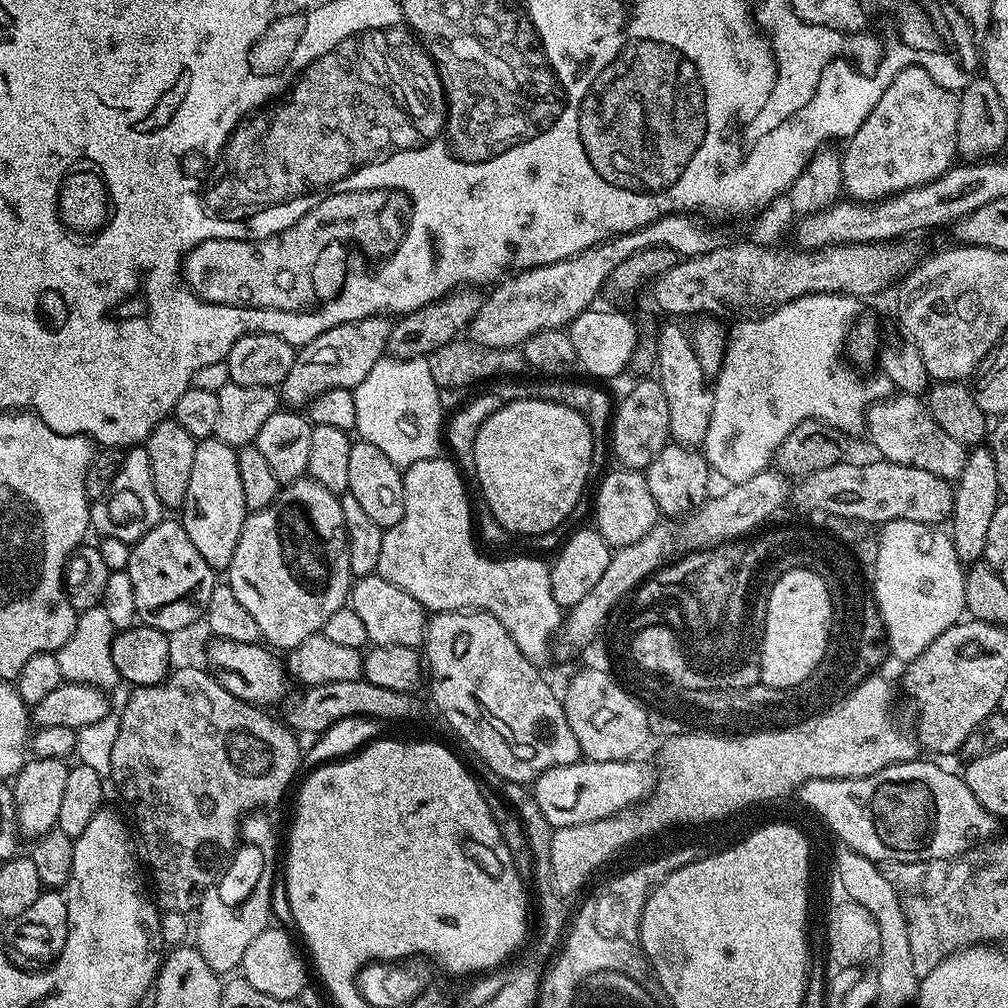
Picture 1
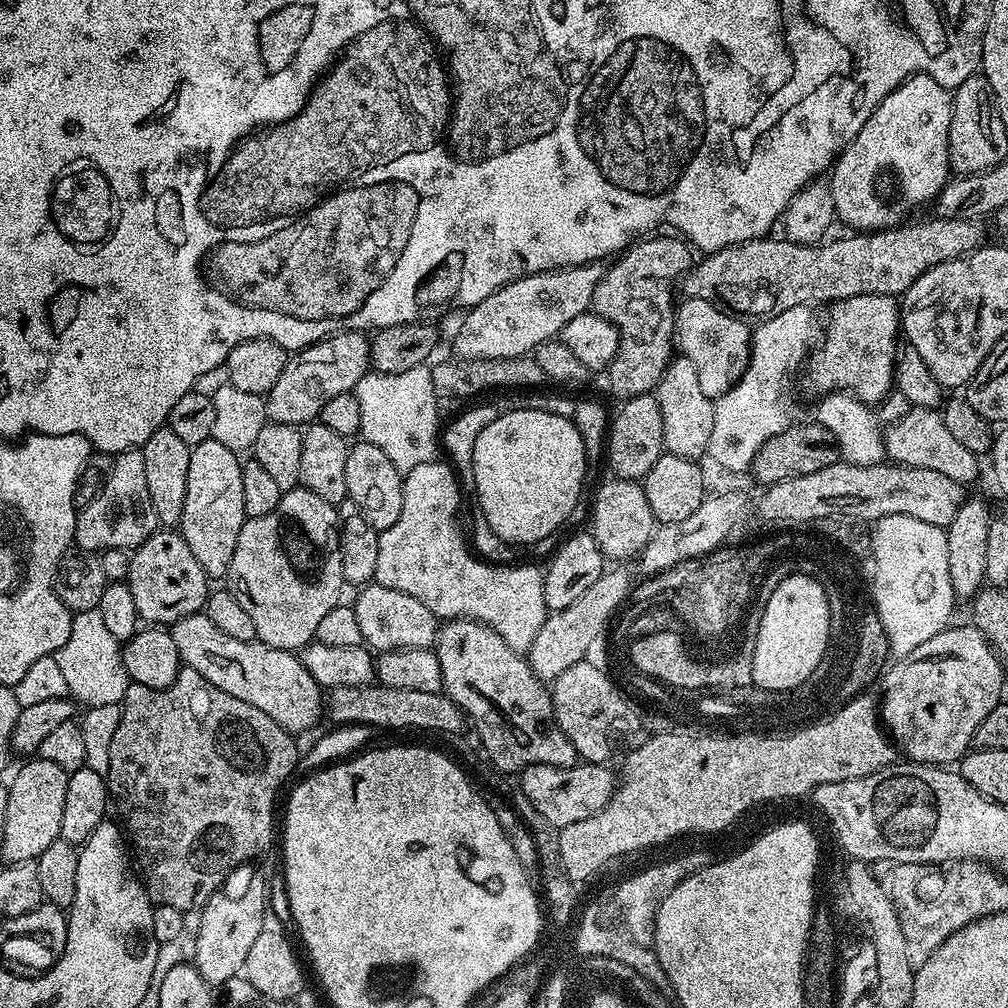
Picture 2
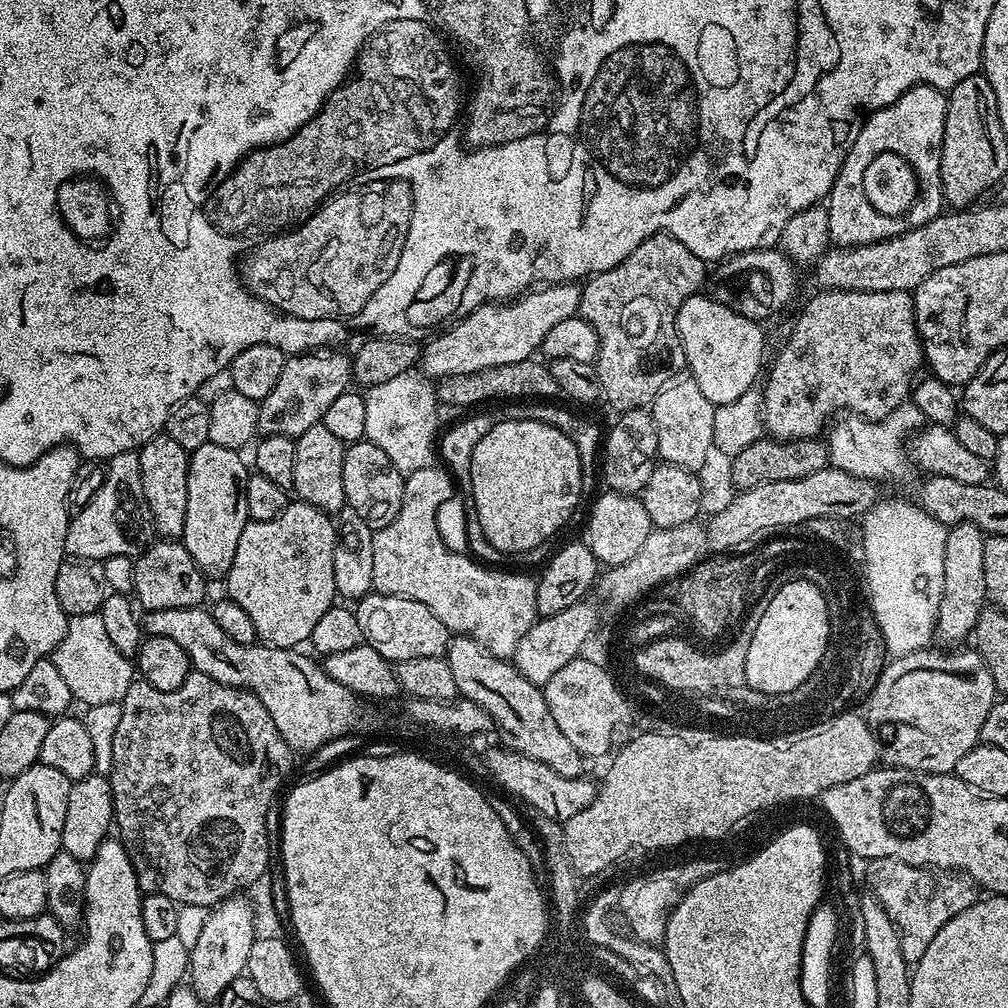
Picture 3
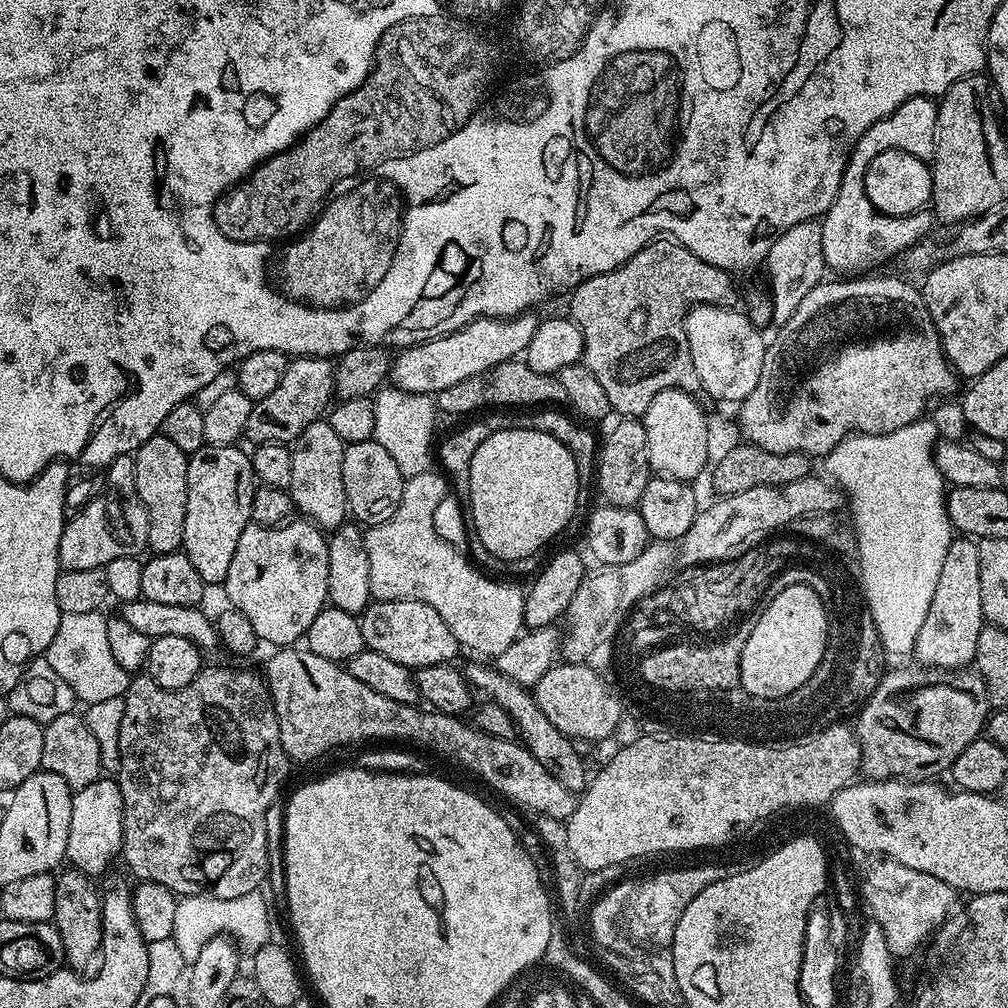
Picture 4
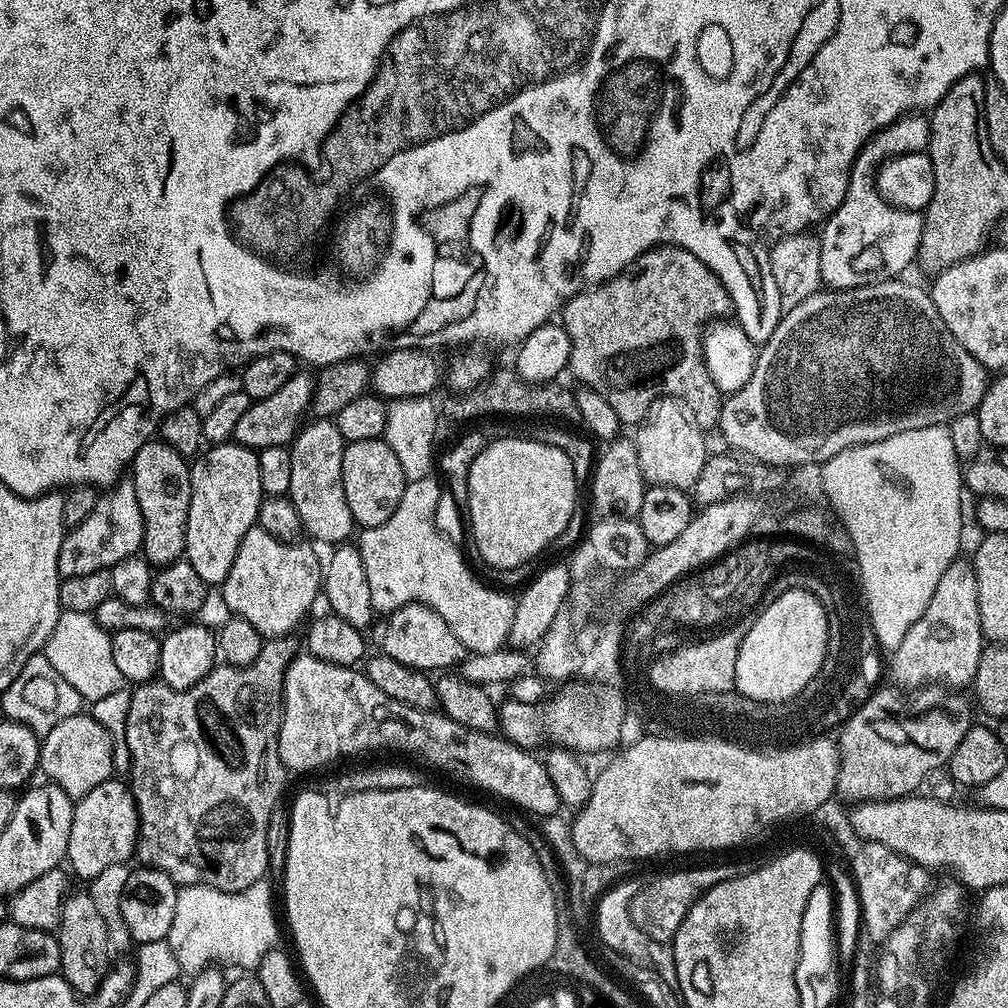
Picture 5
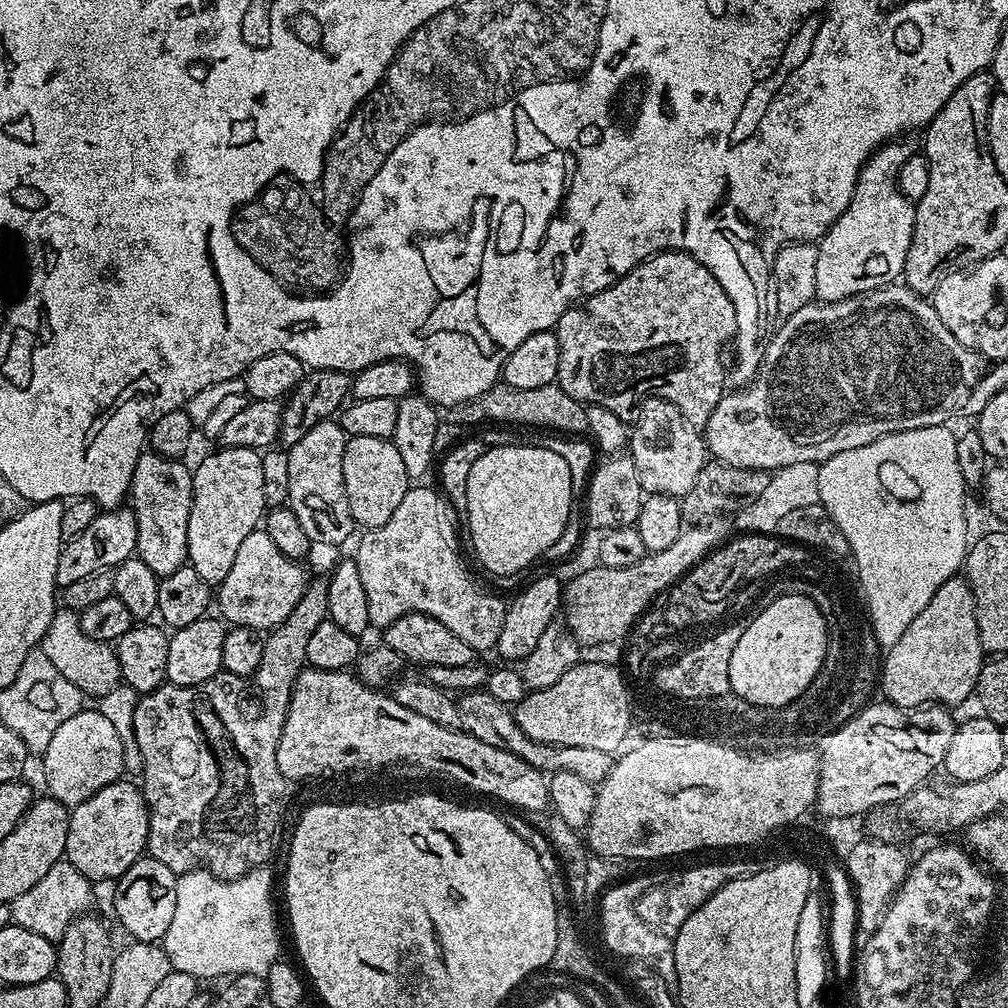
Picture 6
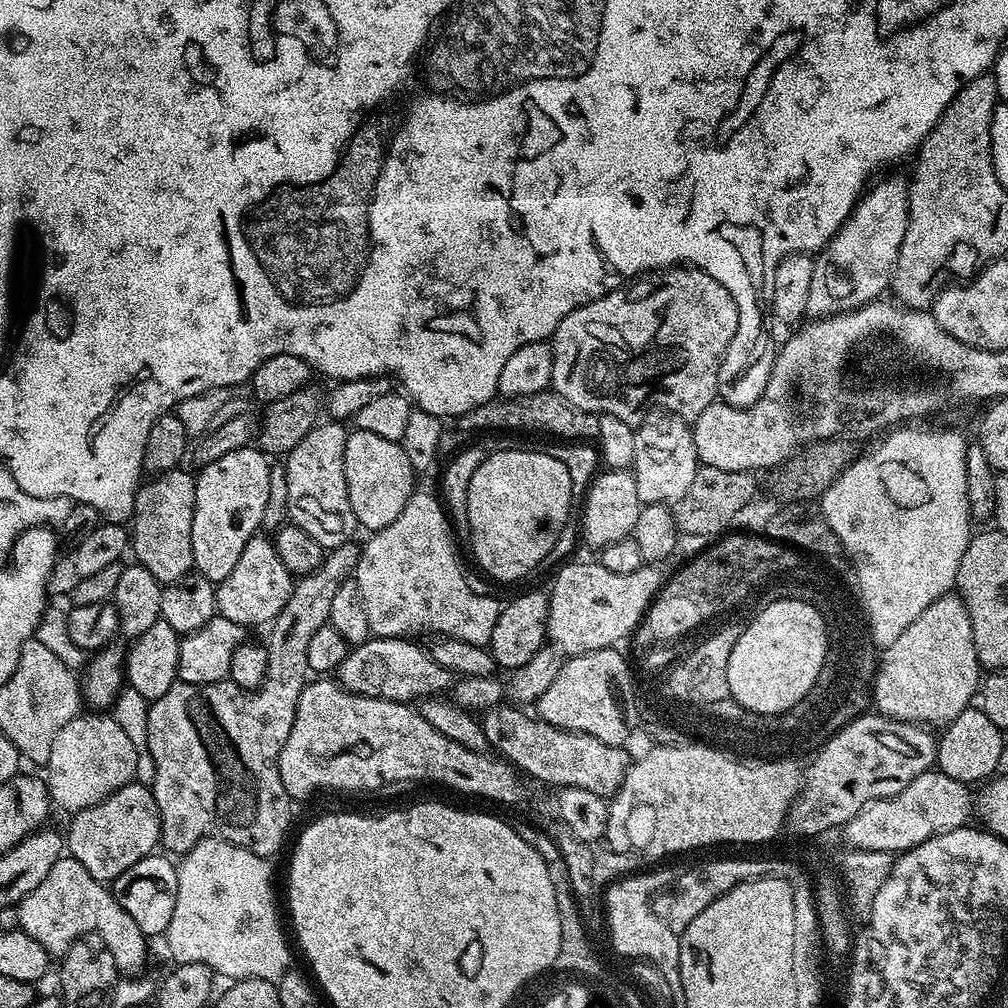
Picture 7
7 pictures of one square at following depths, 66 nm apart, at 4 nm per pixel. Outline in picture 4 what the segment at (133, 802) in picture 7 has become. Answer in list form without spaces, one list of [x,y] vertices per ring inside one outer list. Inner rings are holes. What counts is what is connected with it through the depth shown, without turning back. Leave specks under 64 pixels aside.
[[[101,778],[90,782],[90,786],[75,789],[70,806],[70,834],[66,834],[67,863],[96,878],[115,856],[117,859],[121,855],[123,847],[124,803],[119,783],[112,778]]]

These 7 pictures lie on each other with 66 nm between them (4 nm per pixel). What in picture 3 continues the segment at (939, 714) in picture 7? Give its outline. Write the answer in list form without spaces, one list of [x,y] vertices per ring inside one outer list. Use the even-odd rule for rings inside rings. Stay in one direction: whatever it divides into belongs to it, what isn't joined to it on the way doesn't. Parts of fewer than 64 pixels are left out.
[[[953,524],[948,528],[946,554],[942,562],[942,602],[938,606],[935,631],[937,637],[941,636],[948,643],[945,645],[955,645],[952,643],[955,640],[962,639],[963,636],[971,637],[978,622],[978,614],[986,607],[986,601],[988,600],[986,594],[986,570],[982,567],[982,550],[984,549],[985,539],[986,533],[973,524]]]

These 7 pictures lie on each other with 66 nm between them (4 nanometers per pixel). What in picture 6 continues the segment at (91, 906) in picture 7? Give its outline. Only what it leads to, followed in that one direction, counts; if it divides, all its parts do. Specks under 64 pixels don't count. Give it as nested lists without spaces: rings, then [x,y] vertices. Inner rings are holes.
[[[68,859],[54,862],[50,871],[42,877],[42,882],[30,886],[26,894],[18,894],[12,900],[12,923],[26,930],[34,930],[34,934],[42,934],[42,938],[59,942],[66,926],[78,916],[85,915],[92,904],[93,881],[87,880]]]

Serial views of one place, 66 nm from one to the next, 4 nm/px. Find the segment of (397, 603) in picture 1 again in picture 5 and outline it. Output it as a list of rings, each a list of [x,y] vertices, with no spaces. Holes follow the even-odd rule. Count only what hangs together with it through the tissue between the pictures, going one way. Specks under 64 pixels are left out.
[[[407,604],[398,610],[381,615],[373,623],[370,629],[371,635],[376,639],[376,644],[380,647],[377,649],[383,655],[394,658],[394,662],[402,662],[402,666],[416,668],[419,672],[440,674],[445,670],[455,669],[464,660],[466,655],[462,642],[454,634],[454,630],[450,630],[450,626],[446,626],[446,621],[442,618],[442,614],[430,610],[430,606],[425,604]]]

